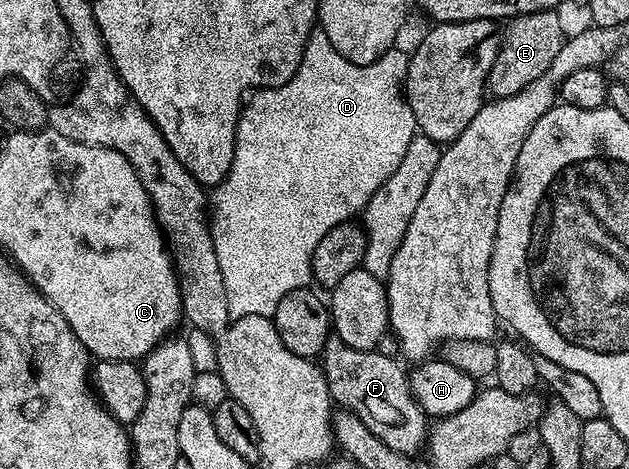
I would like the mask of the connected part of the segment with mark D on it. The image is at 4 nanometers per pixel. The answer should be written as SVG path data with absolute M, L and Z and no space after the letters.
M315 30L309 35L309 41L305 43L305 53L299 62L299 70L293 77L277 88L262 88L248 97L247 103L241 109L241 117L237 119L233 161L225 179L212 189L211 211L207 216L211 238L215 242L215 258L219 258L219 274L223 276L223 290L227 292L227 310L230 317L272 317L275 306L283 302L283 294L291 294L291 290L310 287L314 283L311 258L323 234L327 234L327 230L339 226L345 220L353 220L364 209L372 195L383 186L387 178L399 169L407 146L411 145L413 137L419 132L415 114L411 114L411 106L405 100L403 87L405 75L409 69L409 57L408 51L404 52L400 46L394 46L383 53L374 64L352 64L347 62L347 58L343 58L343 54L339 54L339 50L335 50L335 46L331 46L325 32Z

